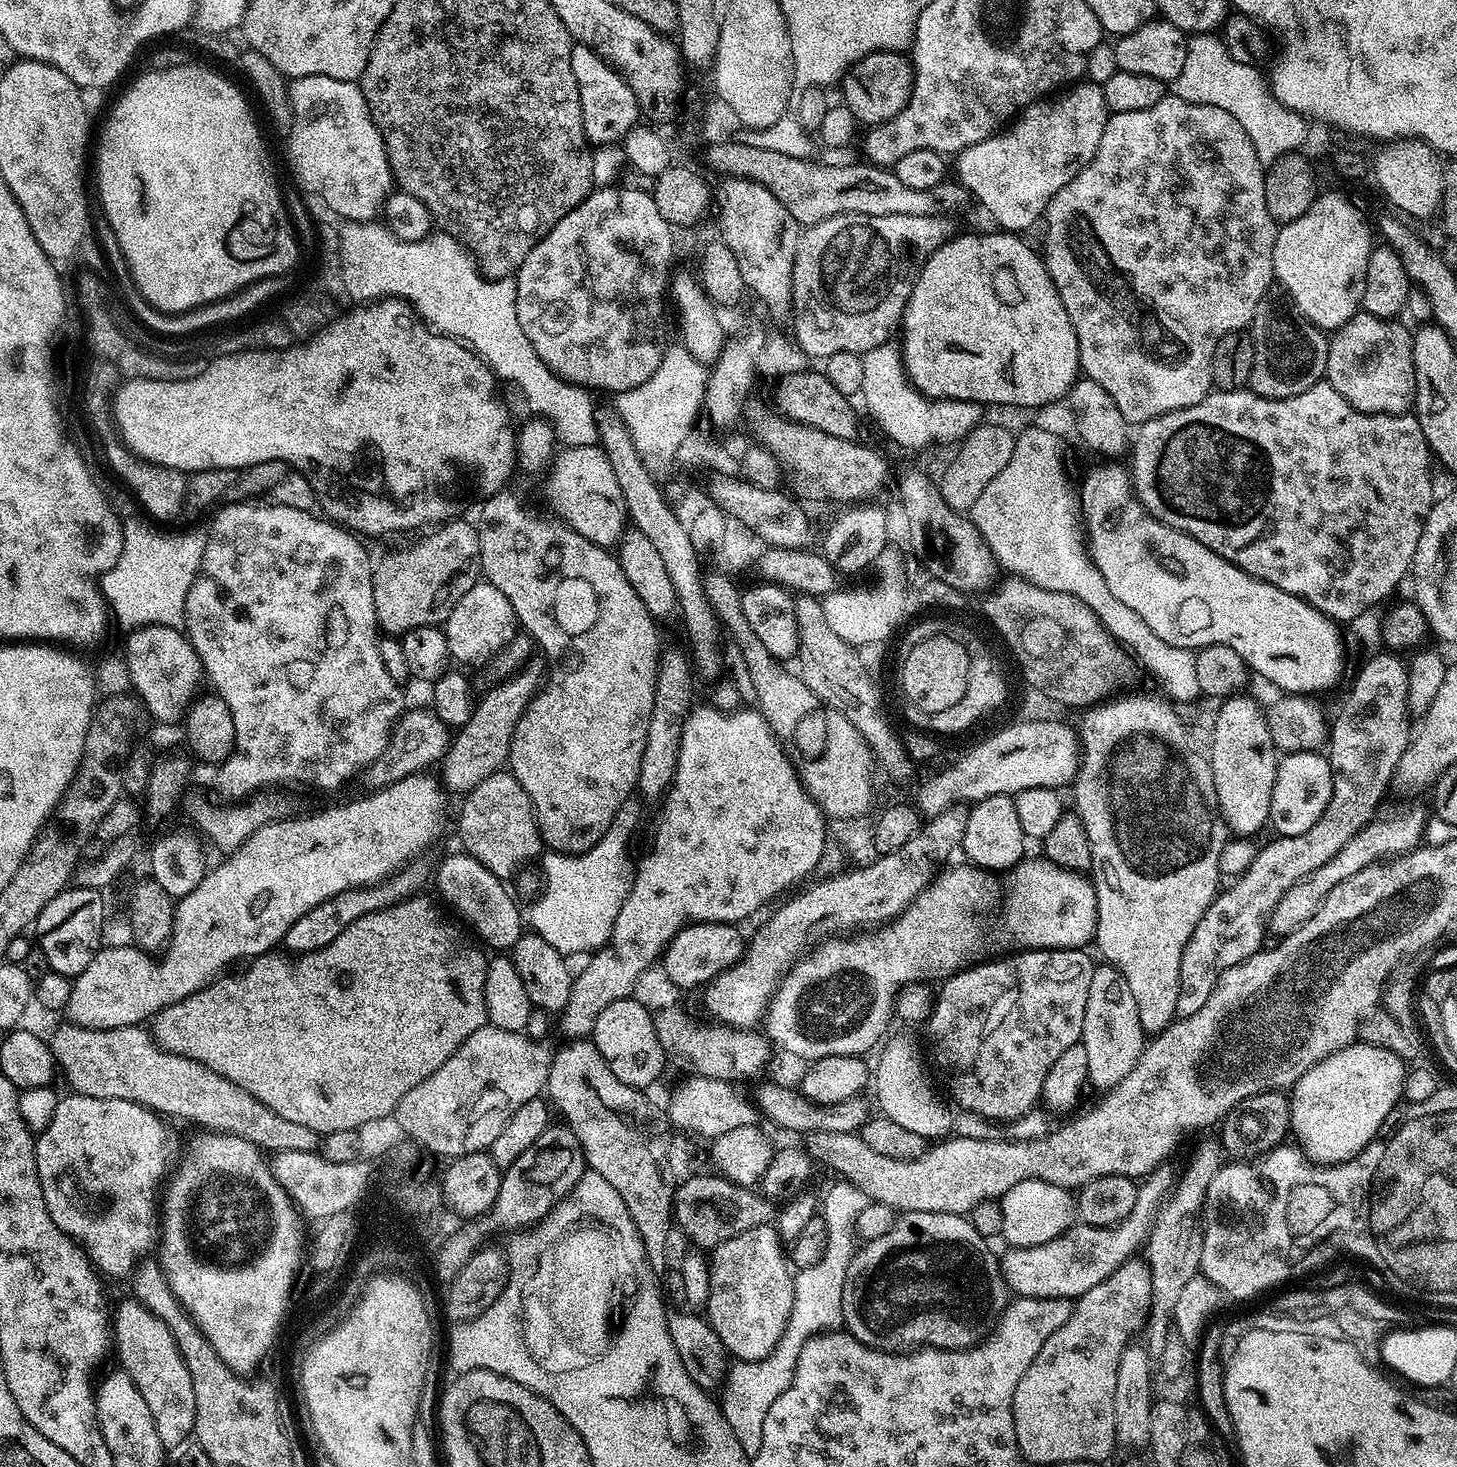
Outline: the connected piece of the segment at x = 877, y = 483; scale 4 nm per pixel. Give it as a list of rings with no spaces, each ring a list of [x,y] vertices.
[[[783,415],[764,416],[760,420],[760,425],[756,428],[756,436],[759,443],[776,459],[780,464],[783,475],[786,477],[787,487],[801,501],[808,500],[852,500],[848,502],[860,502],[863,496],[872,495],[884,482],[888,476],[888,468],[884,465],[884,460],[872,448],[860,444],[856,440],[843,440],[834,438],[834,434],[826,434],[814,426],[800,424],[797,420],[785,418]]]

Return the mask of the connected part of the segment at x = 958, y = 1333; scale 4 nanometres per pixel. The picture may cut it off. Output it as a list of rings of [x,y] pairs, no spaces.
[[[902,1212],[895,1217],[886,1234],[873,1240],[865,1240],[852,1255],[850,1270],[846,1270],[846,1286],[842,1286],[843,1327],[851,1332],[852,1337],[862,1343],[878,1348],[881,1352],[899,1352],[911,1349],[913,1346],[930,1348],[971,1348],[979,1344],[1000,1319],[1004,1309],[1010,1303],[1010,1289],[1004,1277],[1000,1275],[1000,1261],[997,1253],[988,1249],[989,1241],[978,1230],[974,1230],[971,1219],[958,1212]]]

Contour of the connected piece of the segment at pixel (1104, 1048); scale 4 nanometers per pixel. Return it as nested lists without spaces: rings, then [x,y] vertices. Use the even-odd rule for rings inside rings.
[[[1100,962],[1092,969],[1082,1043],[1086,1050],[1091,1087],[1100,1088],[1099,1090],[1110,1089],[1122,1082],[1122,1078],[1134,1070],[1138,1058],[1144,1053],[1146,1034],[1138,1022],[1138,1006],[1134,1006],[1134,994],[1130,994],[1126,978],[1122,978],[1113,964]]]

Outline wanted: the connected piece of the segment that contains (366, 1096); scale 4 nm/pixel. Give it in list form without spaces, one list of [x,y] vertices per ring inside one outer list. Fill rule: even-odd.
[[[417,894],[402,904],[395,904],[389,908],[378,910],[374,914],[366,914],[334,942],[330,942],[321,948],[315,948],[313,952],[301,952],[298,959],[300,966],[296,966],[288,976],[288,1004],[276,1004],[272,1010],[264,1008],[262,1002],[258,1002],[258,1008],[250,1008],[250,1014],[242,1014],[242,1028],[176,1028],[176,1004],[171,1004],[169,1008],[163,1008],[157,1012],[150,1021],[150,1033],[156,1045],[165,1048],[170,1054],[185,1056],[198,1063],[205,1064],[210,1070],[225,1076],[235,1086],[241,1087],[247,1094],[253,1095],[258,1102],[274,1110],[279,1117],[286,1118],[287,1121],[298,1122],[299,1125],[310,1126],[310,1129],[321,1134],[340,1130],[353,1130],[362,1127],[370,1119],[391,1116],[395,1110],[396,1103],[408,1090],[418,1086],[428,1075],[432,1074],[452,1054],[456,1048],[462,1046],[462,1042],[474,1034],[480,1027],[488,1024],[486,1014],[486,1002],[484,1001],[484,983],[486,982],[486,970],[488,960],[472,944],[467,944],[460,937],[460,932],[451,924],[444,920],[444,916],[424,897],[424,894]]]

